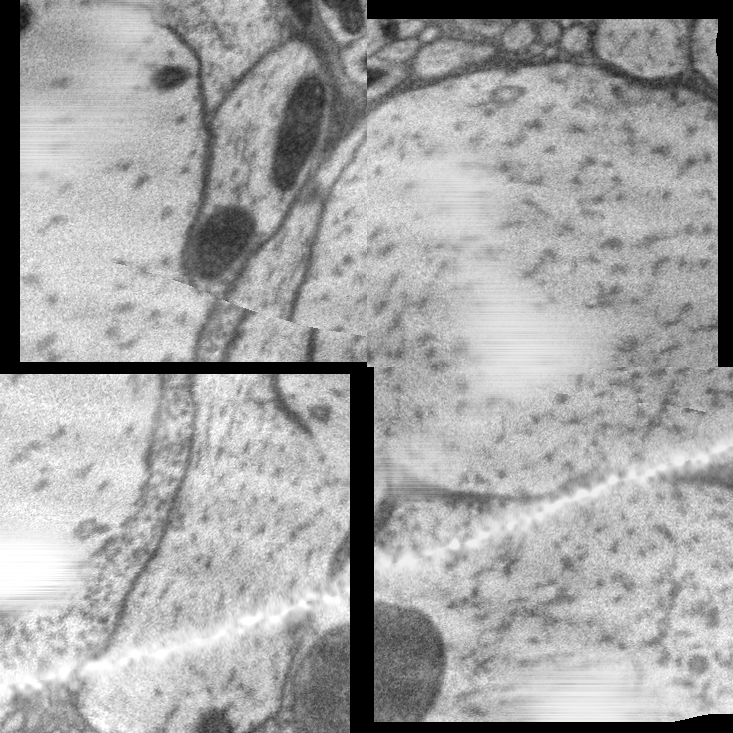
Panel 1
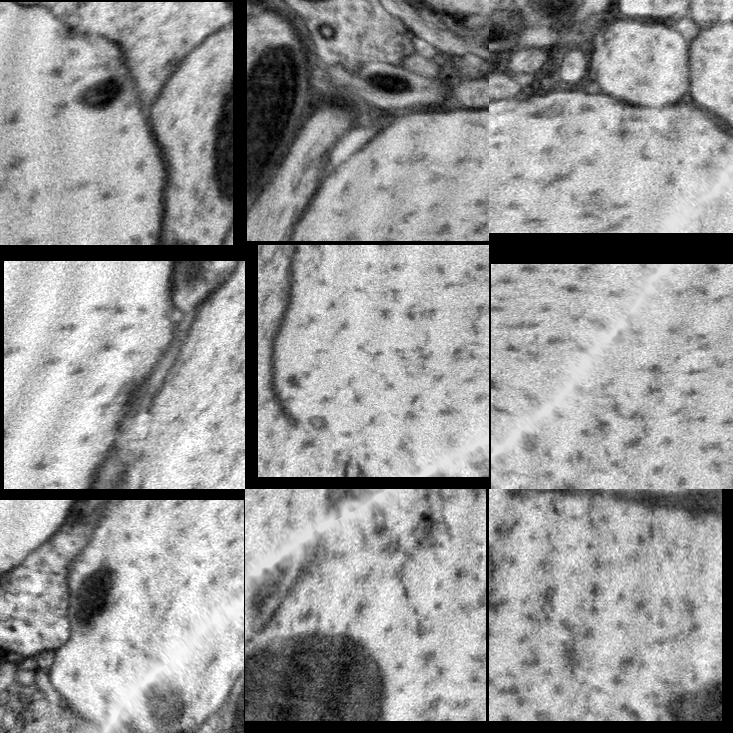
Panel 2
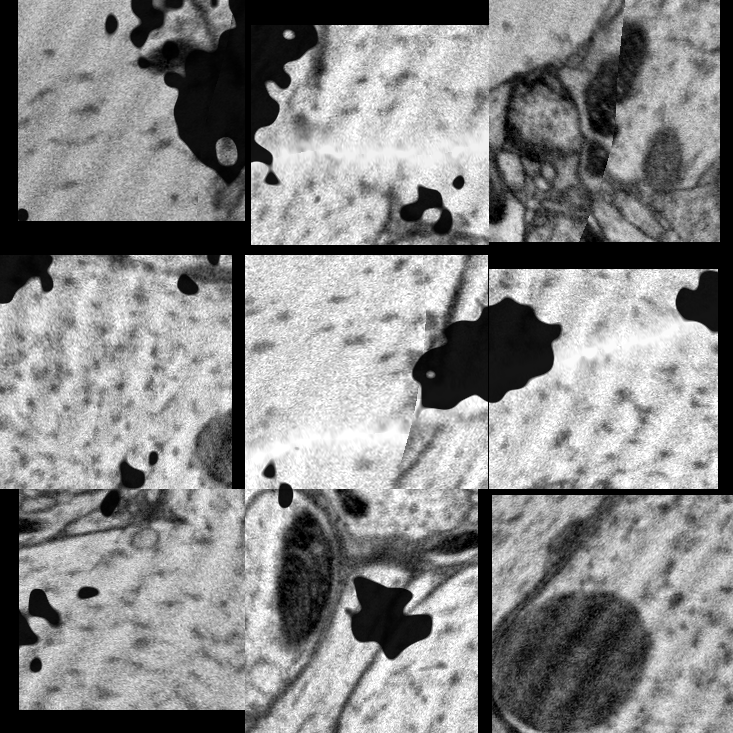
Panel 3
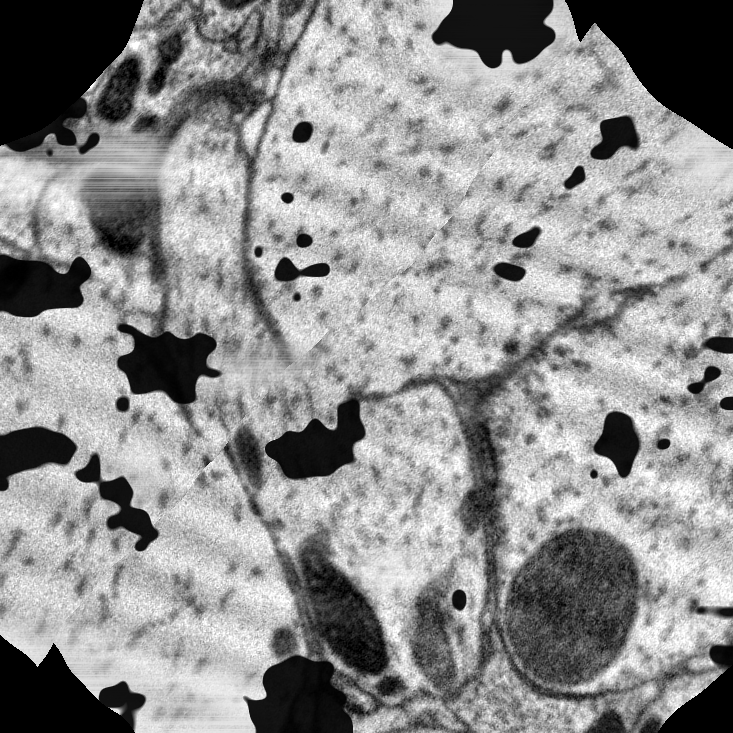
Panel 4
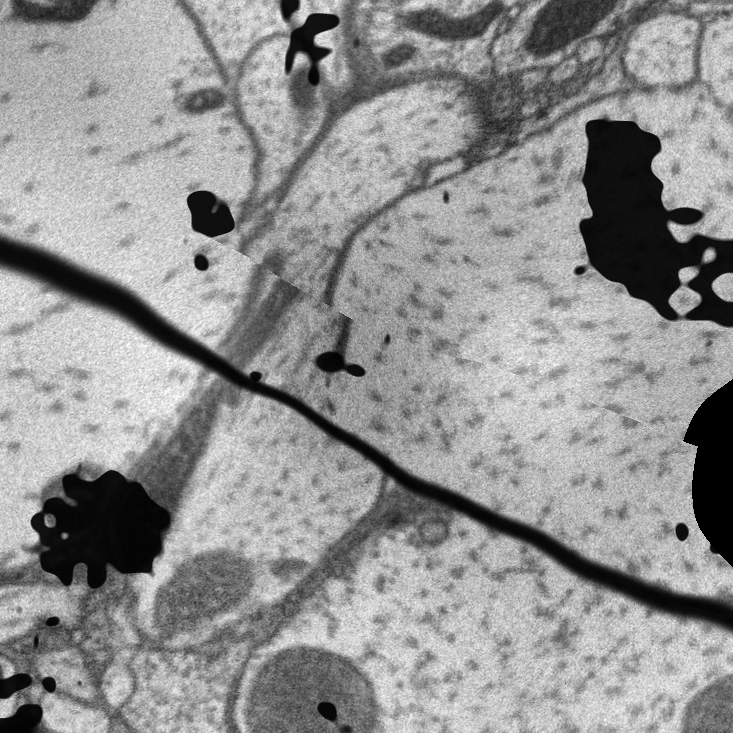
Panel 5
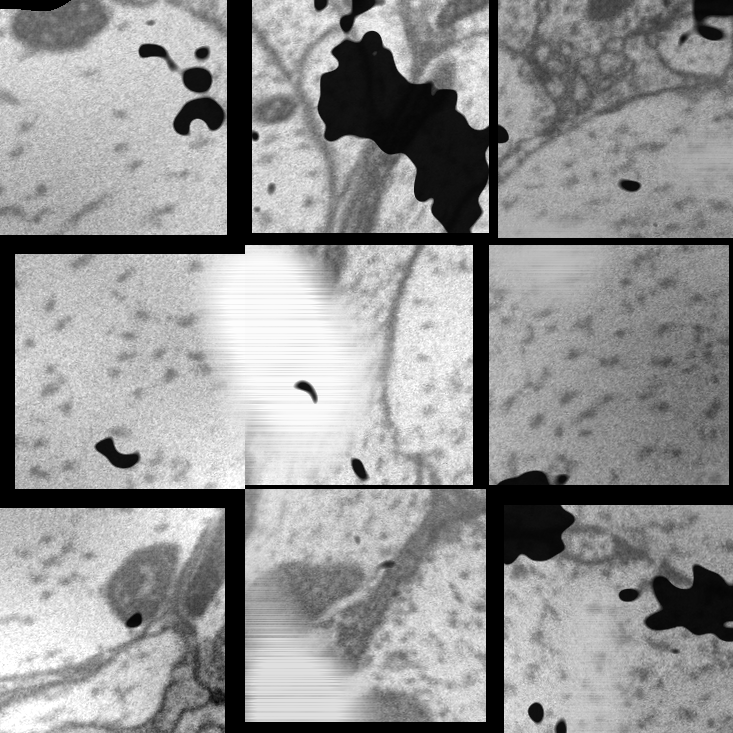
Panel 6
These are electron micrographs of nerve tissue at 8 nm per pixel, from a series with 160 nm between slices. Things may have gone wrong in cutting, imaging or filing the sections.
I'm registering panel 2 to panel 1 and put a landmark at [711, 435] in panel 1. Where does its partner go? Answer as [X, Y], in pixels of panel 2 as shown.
[655, 470]

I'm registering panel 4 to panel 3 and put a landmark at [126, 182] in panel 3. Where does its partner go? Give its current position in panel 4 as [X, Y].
[74, 403]

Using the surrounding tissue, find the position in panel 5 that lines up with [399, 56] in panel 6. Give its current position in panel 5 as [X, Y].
[352, 69]

